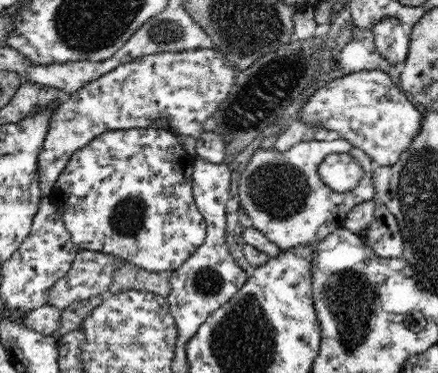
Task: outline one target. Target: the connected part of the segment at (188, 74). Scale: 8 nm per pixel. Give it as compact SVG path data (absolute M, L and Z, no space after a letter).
M214 48L189 49L179 52L160 52L144 57L139 57L130 63L118 65L116 69L105 73L97 80L89 81L74 95L64 100L50 116L48 133L38 158L39 181L43 197L49 198L60 176L69 163L69 159L88 145L94 137L101 133L116 129L156 128L164 129L176 135L191 135L198 139L204 129L204 121L212 117L220 103L228 97L238 71L230 66L226 56Z

